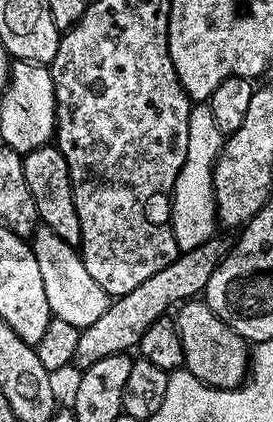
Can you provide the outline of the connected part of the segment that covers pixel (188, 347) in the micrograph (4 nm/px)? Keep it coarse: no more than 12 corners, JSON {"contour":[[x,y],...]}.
{"contour":[[202,299],[177,310],[184,367],[213,389],[248,376],[248,343]]}

